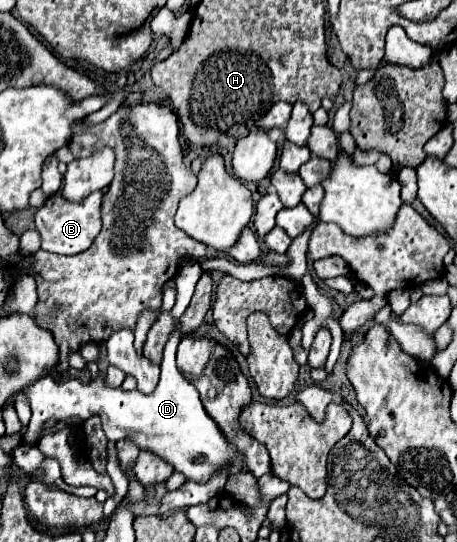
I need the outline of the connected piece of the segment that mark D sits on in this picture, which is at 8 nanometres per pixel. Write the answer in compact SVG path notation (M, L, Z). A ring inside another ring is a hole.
M173 333L173 337L165 345L165 355L161 363L161 379L159 385L151 395L143 395L139 391L121 391L105 387L105 373L101 371L97 379L91 383L81 383L79 379L69 381L57 381L51 375L43 375L37 381L23 387L23 395L27 397L33 417L27 425L25 443L37 445L37 439L43 431L43 425L49 419L87 419L91 415L101 415L103 431L111 443L117 443L119 439L133 441L141 451L151 451L159 457L163 457L167 463L173 465L175 471L183 473L189 481L207 483L215 473L223 471L229 475L245 473L245 455L239 453L239 449L221 433L219 425L211 419L211 415L201 405L199 393L193 387L189 379L181 375L181 371L175 365L175 353L177 345L181 341L179 333Z

